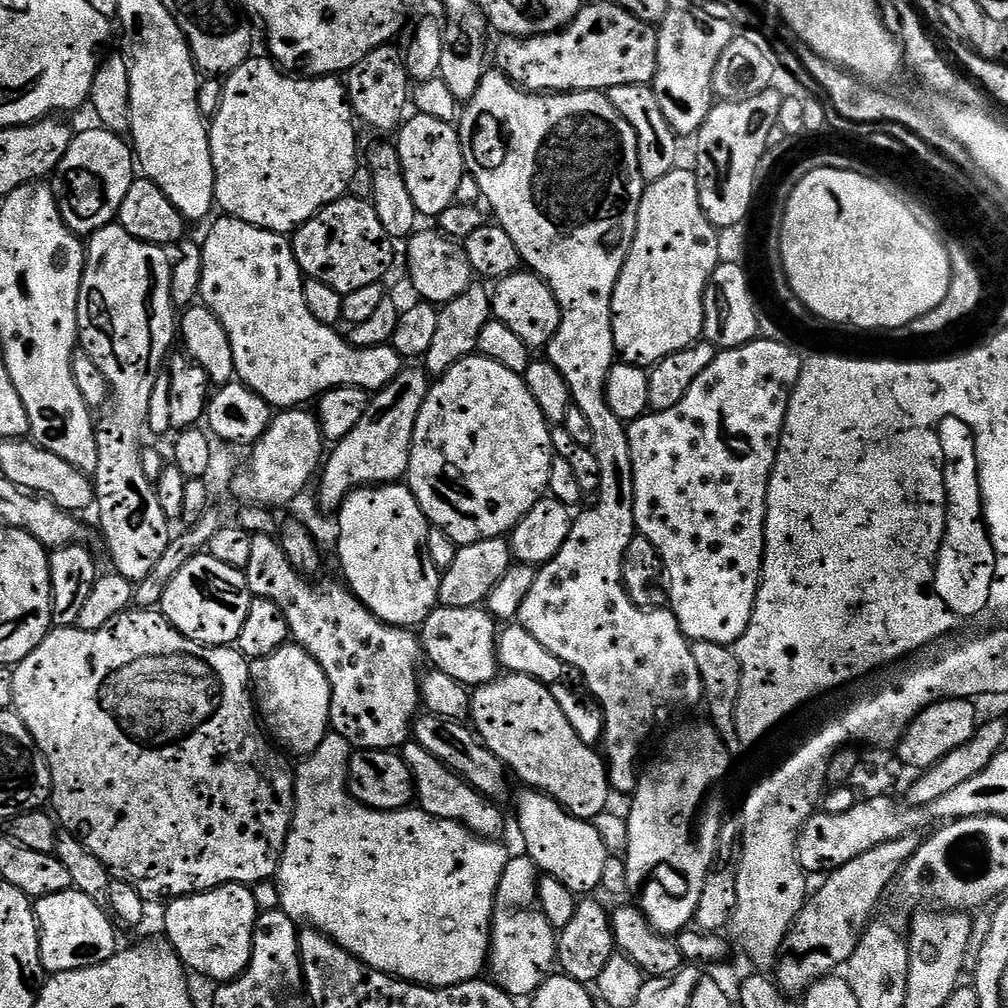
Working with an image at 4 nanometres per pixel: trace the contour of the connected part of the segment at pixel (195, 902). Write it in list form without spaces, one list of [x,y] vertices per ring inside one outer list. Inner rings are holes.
[[[224,884],[208,892],[195,892],[193,896],[179,896],[177,900],[167,901],[164,912],[164,932],[168,935],[167,943],[171,951],[180,958],[185,969],[197,972],[208,980],[231,982],[248,969],[252,957],[252,939],[258,915],[256,896],[247,884]]]

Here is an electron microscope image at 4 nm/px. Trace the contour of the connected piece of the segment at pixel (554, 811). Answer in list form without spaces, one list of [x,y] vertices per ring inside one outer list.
[[[524,790],[524,793],[516,800],[516,820],[520,823],[520,836],[524,839],[526,854],[535,863],[541,873],[553,876],[562,886],[566,886],[571,892],[577,894],[592,894],[600,888],[602,874],[606,871],[606,862],[610,859],[606,846],[602,838],[598,838],[598,830],[593,824],[586,820],[580,820],[576,816],[571,816],[558,803],[545,796],[543,792],[535,790]]]

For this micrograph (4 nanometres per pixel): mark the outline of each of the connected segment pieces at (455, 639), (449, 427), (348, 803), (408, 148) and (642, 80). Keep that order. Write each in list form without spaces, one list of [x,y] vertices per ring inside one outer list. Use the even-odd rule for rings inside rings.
[[[437,607],[424,619],[418,632],[423,655],[437,672],[450,674],[458,683],[475,690],[482,684],[497,679],[496,637],[497,621],[483,607],[441,608]]]
[[[473,354],[464,360],[459,360],[449,372],[445,372],[429,387],[428,397],[424,399],[424,405],[414,426],[412,453],[408,463],[406,483],[411,488],[418,506],[422,506],[424,515],[428,517],[429,525],[433,528],[441,528],[457,546],[463,546],[511,533],[522,517],[545,495],[553,459],[552,428],[548,419],[542,414],[538,402],[534,402],[534,394],[530,394],[523,375],[514,370],[506,370],[506,366],[498,366],[498,362],[494,362],[490,358]]]
[[[331,742],[319,744],[311,756],[299,761],[300,769],[294,772],[296,786],[296,805],[292,811],[292,825],[284,843],[284,853],[280,855],[280,864],[276,867],[274,885],[280,911],[296,921],[297,925],[311,925],[323,936],[329,936],[335,943],[341,944],[349,954],[358,957],[368,967],[385,972],[398,980],[409,980],[411,984],[423,984],[429,988],[449,988],[455,984],[465,984],[477,979],[480,971],[485,971],[490,945],[492,943],[492,915],[494,898],[498,882],[502,882],[502,870],[506,870],[510,852],[496,840],[486,840],[476,836],[468,828],[463,828],[453,820],[439,820],[420,811],[419,807],[401,808],[399,812],[379,812],[357,802],[348,793],[347,783],[342,782],[342,772],[336,769],[336,748]]]
[[[412,114],[401,123],[394,143],[402,162],[406,190],[410,190],[410,198],[414,198],[417,213],[421,217],[438,218],[442,210],[456,203],[458,186],[466,174],[459,131],[438,118]]]
[[[614,2],[608,4],[588,4],[581,7],[579,14],[559,32],[546,36],[504,36],[501,44],[494,48],[495,67],[503,72],[513,84],[529,92],[551,94],[553,92],[604,92],[614,86],[631,84],[651,85],[656,73],[658,58],[657,29],[639,20]]]

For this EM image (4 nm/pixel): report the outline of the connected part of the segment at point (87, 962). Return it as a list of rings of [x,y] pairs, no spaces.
[[[69,890],[41,896],[35,901],[34,907],[36,924],[40,928],[40,967],[45,973],[73,972],[98,966],[116,955],[117,925],[113,917],[105,909],[90,902],[86,894]]]

